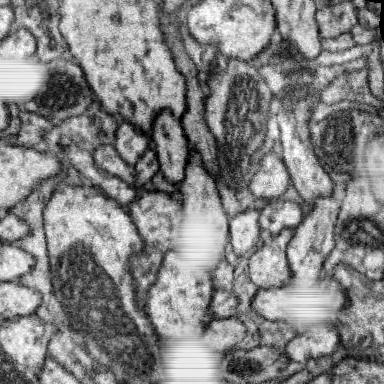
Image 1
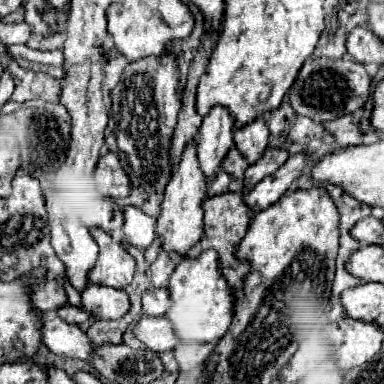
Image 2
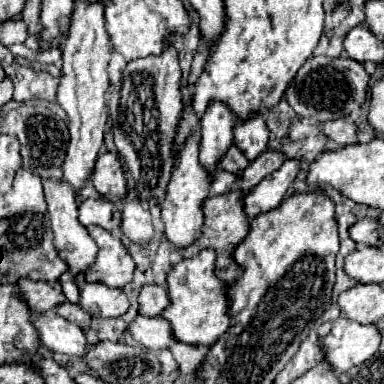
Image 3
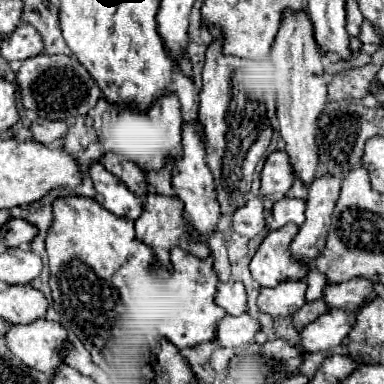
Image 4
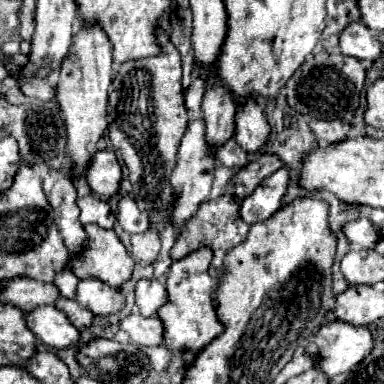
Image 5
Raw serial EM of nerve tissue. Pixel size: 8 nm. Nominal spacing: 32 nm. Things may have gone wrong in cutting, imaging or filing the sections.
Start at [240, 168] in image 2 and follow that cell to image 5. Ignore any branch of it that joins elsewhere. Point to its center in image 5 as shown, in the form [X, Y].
[231, 156]

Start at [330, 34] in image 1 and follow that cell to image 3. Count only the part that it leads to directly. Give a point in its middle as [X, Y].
[32, 11]

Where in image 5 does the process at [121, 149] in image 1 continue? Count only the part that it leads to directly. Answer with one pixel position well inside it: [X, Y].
[252, 130]

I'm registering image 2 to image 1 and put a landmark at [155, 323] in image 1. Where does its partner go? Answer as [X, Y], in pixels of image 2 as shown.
[228, 323]

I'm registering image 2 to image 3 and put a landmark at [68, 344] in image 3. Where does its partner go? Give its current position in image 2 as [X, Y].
[68, 344]

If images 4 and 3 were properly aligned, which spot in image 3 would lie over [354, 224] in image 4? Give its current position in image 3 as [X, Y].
[29, 224]

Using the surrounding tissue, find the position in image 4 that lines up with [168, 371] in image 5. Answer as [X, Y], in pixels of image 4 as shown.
[215, 371]

